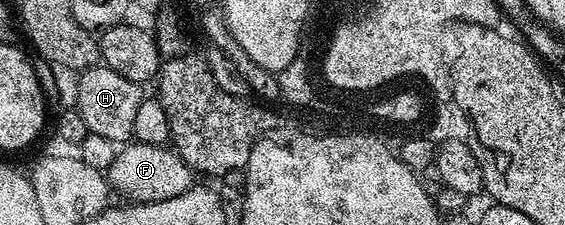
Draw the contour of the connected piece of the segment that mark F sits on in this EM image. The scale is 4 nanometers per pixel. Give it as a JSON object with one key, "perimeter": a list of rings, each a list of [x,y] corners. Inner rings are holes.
{"perimeter":[[[132,141],[127,145],[121,146],[117,151],[120,152],[117,153],[116,160],[109,165],[108,169],[106,168],[107,180],[113,192],[118,193],[118,191],[121,191],[126,198],[133,199],[136,202],[133,204],[161,203],[170,197],[178,197],[182,193],[186,193],[194,185],[192,168],[182,161],[182,157],[176,154],[171,146],[159,147],[158,145],[146,145],[145,143]]]}

